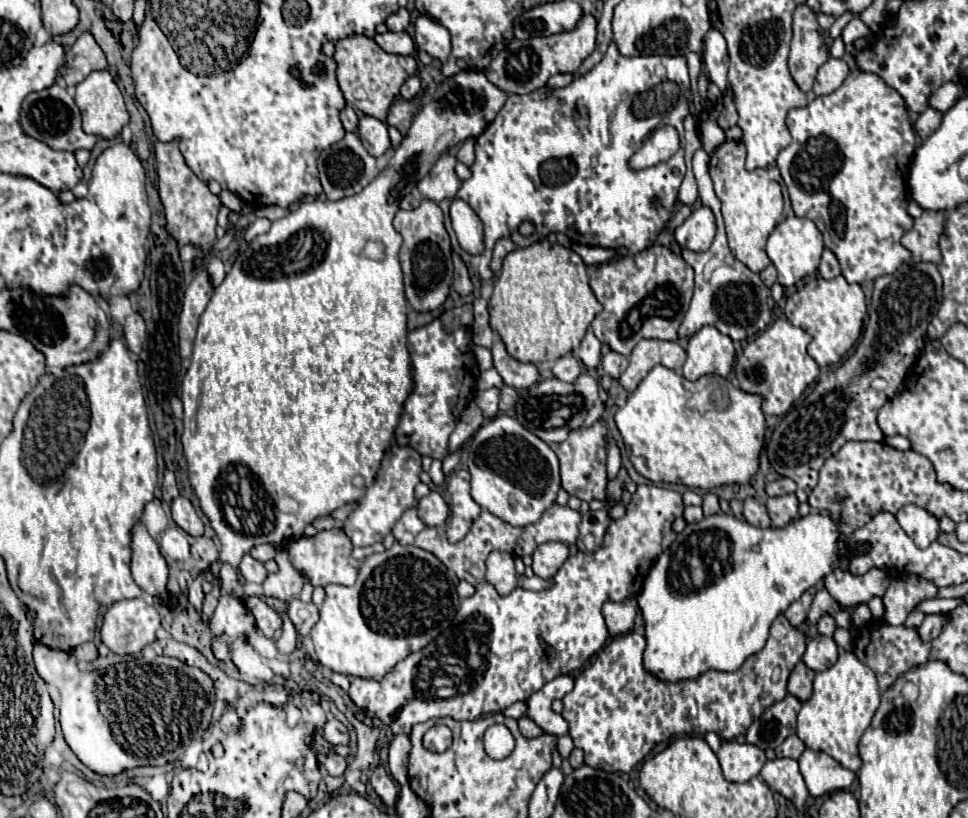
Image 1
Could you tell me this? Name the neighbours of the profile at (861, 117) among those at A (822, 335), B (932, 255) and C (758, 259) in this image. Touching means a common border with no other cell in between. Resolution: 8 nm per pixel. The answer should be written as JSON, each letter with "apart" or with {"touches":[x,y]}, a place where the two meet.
{"A":{"touches":[849,282]},"B":{"touches":[904,245]},"C":{"touches":[779,172]}}

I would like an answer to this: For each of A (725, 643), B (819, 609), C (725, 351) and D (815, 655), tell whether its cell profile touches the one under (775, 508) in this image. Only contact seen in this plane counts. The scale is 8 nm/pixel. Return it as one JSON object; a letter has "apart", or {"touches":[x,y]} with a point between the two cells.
{"A":{"touches":[785,526]},"B":"apart","C":"apart","D":"apart"}

